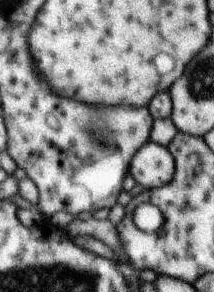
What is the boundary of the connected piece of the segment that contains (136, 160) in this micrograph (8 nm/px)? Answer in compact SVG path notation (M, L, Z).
M148 142L132 159L131 176L145 190L162 187L175 177L175 158L167 147Z

